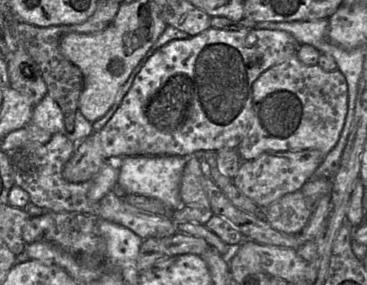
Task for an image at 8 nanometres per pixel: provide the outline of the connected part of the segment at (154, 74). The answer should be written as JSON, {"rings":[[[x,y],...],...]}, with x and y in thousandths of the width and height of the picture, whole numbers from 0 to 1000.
{"rings":[[[572,95],[510,137],[466,140],[403,204],[311,404],[281,453],[251,467],[256,516],[286,558],[646,523],[678,449],[692,284],[728,242],[809,189],[812,161],[777,109],[695,98],[627,109]]]}

